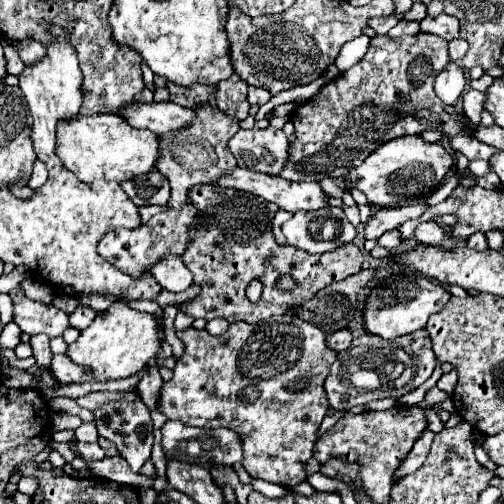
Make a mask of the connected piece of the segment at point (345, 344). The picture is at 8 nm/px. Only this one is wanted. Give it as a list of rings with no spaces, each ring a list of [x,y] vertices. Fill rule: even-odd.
[[[340,329],[340,331],[336,331],[336,333],[326,335],[326,339],[328,339],[328,347],[330,347],[330,349],[334,349],[336,353],[342,353],[342,351],[346,351],[346,349],[350,347],[350,343],[352,343],[352,333],[350,333],[348,329]]]

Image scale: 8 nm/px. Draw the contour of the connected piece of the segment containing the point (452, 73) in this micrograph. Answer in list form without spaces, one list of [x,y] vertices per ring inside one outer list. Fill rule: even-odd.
[[[448,63],[436,77],[434,81],[434,93],[446,103],[446,105],[454,105],[464,89],[468,85],[468,79],[466,79],[466,73],[460,65],[456,63]]]

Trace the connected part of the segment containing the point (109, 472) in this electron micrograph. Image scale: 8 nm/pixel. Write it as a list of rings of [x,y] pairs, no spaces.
[[[120,455],[104,457],[102,461],[94,461],[94,463],[86,461],[86,465],[94,473],[94,477],[124,483],[124,485],[132,485],[132,487],[138,487],[138,489],[151,488],[152,478],[132,473],[128,463],[124,463],[124,459]]]

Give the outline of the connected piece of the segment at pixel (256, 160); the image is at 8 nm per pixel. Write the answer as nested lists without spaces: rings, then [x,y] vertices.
[[[276,127],[240,129],[230,137],[228,149],[236,157],[238,167],[246,167],[252,171],[268,173],[268,175],[280,175],[280,171],[284,169],[284,163],[288,161],[288,137],[284,135],[282,129],[276,129]]]

